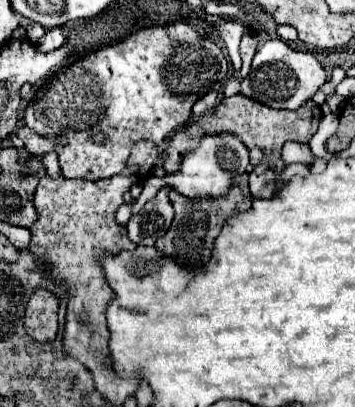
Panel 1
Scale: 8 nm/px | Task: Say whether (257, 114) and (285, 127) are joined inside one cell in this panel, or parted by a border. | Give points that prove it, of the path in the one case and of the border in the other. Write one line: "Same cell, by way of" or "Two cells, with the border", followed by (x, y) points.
Same cell, by way of (272, 119)

